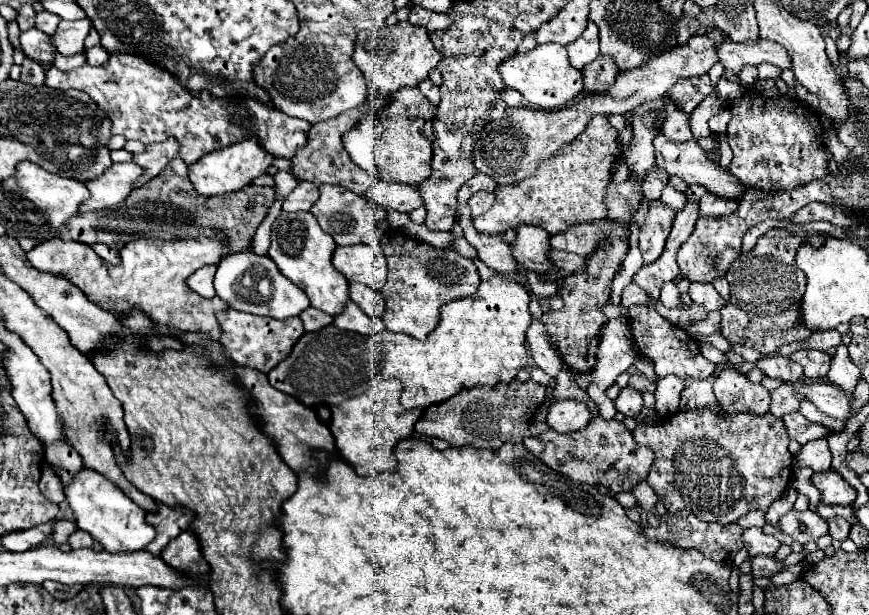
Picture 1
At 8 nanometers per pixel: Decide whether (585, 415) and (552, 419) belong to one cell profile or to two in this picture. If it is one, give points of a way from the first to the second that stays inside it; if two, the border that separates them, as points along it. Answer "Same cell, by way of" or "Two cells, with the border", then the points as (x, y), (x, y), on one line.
Same cell, by way of (583, 416)

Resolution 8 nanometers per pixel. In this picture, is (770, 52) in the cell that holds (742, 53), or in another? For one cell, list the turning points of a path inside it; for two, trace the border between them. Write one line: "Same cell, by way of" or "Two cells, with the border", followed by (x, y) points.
Same cell, by way of (767, 55)

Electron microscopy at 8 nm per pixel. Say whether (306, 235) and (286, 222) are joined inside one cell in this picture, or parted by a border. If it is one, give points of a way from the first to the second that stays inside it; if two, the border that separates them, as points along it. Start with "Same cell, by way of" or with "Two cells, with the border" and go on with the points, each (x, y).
Same cell, by way of (290, 235)

